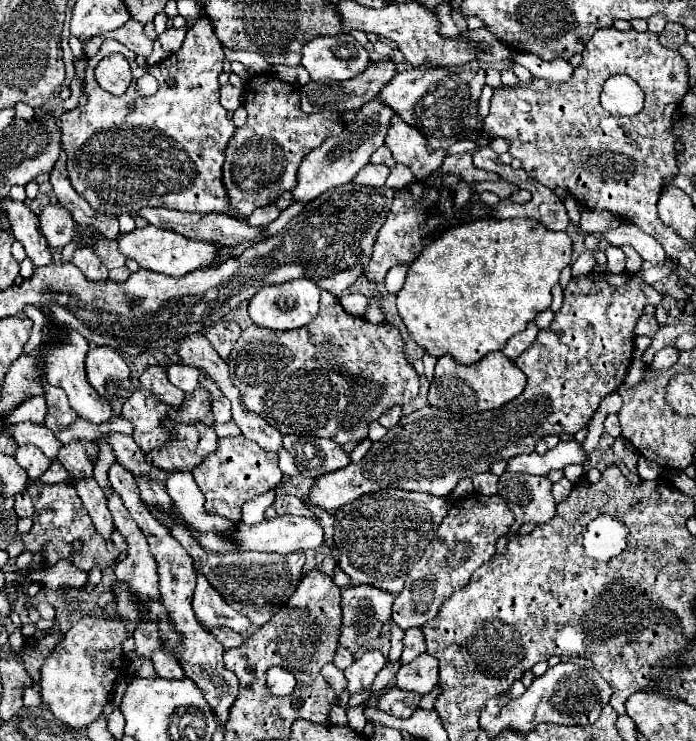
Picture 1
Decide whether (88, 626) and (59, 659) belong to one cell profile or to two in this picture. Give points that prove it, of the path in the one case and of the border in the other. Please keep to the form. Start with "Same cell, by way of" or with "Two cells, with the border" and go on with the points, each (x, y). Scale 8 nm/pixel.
Same cell, by way of (79, 649)

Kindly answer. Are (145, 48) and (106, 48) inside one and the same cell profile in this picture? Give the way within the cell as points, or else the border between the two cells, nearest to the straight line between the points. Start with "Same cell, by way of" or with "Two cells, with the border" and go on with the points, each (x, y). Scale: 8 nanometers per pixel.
Two cells, with the border (86, 59), (94, 56), (100, 44), (107, 39), (119, 41), (119, 43), (125, 45), (127, 49), (133, 51), (137, 56)

